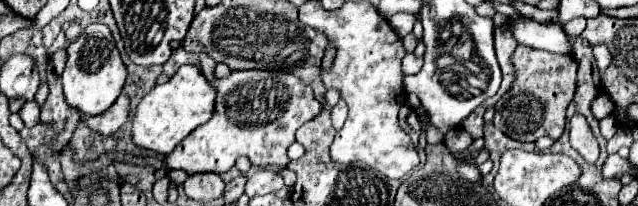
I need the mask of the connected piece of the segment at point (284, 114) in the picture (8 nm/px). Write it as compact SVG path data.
M240 70L232 72L228 78L216 82L218 88L218 98L216 98L216 112L214 116L198 126L190 136L186 136L168 156L168 168L180 168L186 170L188 174L196 172L226 172L230 170L238 156L248 156L254 166L278 166L286 168L290 164L290 158L286 154L288 146L296 142L294 134L296 130L316 118L322 112L322 104L314 98L314 92L310 86L302 84L296 76L292 74L276 74L276 72L266 72L266 70Z

